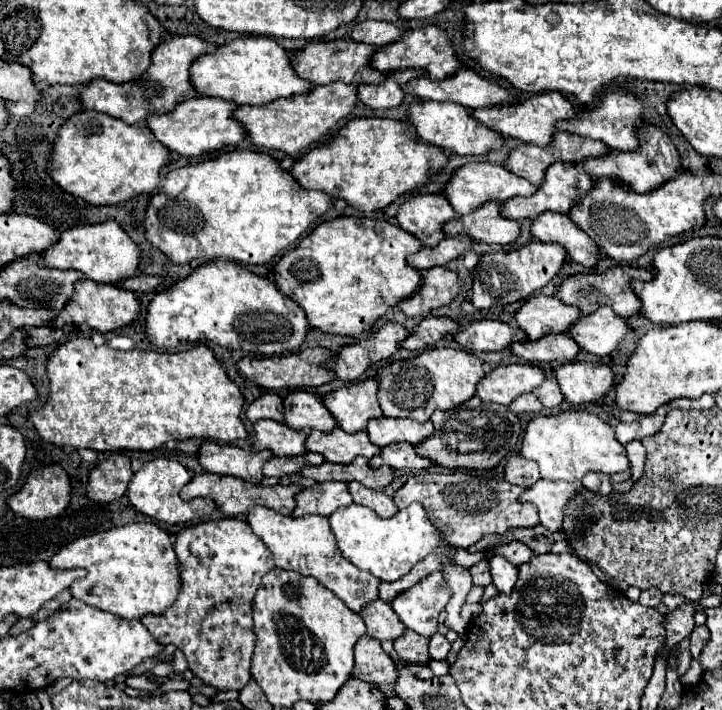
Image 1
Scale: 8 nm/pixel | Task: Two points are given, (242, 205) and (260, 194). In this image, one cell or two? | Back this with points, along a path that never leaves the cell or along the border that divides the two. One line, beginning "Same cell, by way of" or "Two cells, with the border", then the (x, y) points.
Same cell, by way of (251, 203)

